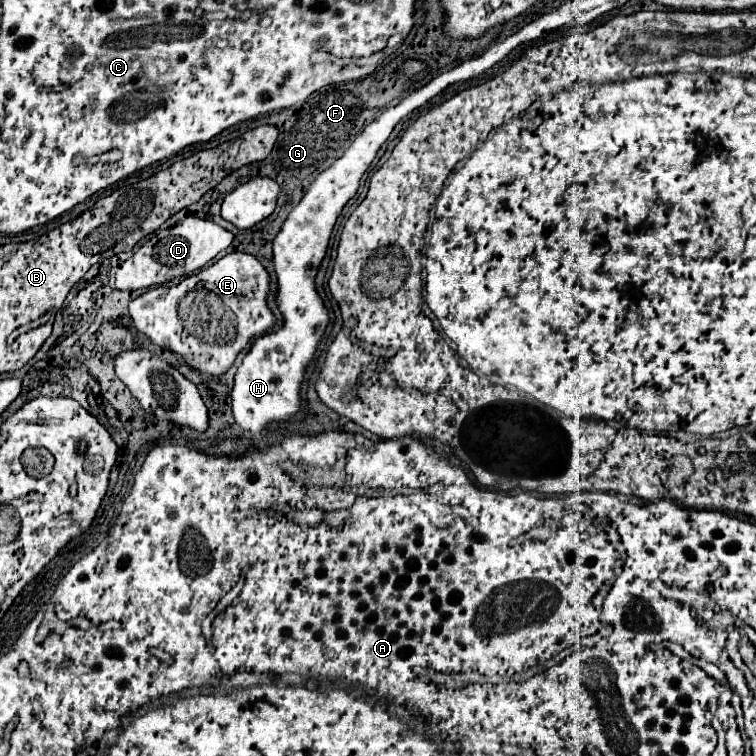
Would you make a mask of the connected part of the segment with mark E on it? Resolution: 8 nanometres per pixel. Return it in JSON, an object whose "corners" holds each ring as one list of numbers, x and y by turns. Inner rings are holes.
{"corners":[[230,252,178,286,150,288,128,308,136,330,156,346,178,354,180,362,200,374,222,378,250,340,274,330,276,316,268,306,268,292,268,270,252,254]]}

